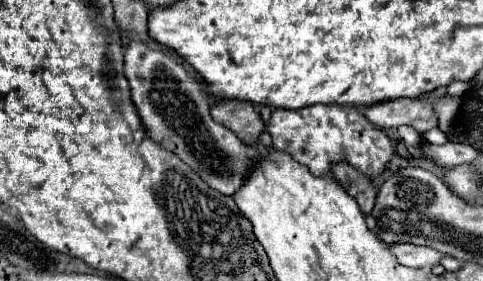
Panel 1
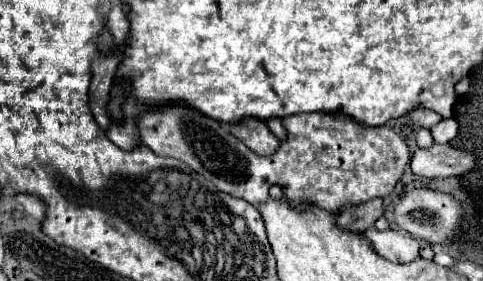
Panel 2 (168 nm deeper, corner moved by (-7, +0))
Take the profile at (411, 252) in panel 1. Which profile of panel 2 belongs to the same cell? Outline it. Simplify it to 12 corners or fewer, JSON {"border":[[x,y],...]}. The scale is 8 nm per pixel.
{"border":[[400,231],[362,233],[392,263],[420,257],[420,241]]}

